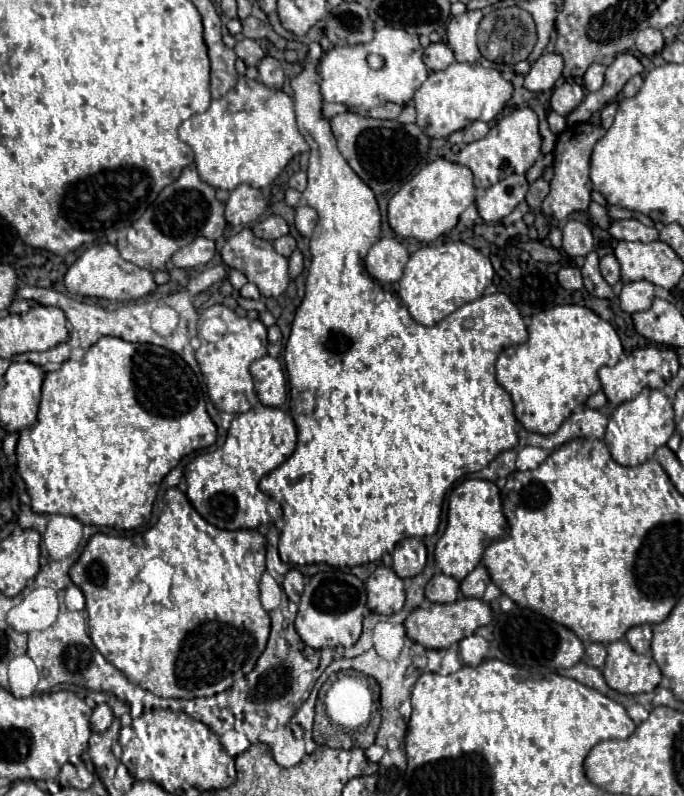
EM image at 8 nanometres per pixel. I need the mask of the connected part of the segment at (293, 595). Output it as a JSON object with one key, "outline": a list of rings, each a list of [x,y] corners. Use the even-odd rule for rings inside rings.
{"outline":[[[293,568],[293,570],[289,570],[289,572],[285,574],[283,590],[285,590],[285,594],[289,596],[291,602],[299,602],[301,592],[303,592],[303,574],[301,574],[297,568]]]}

